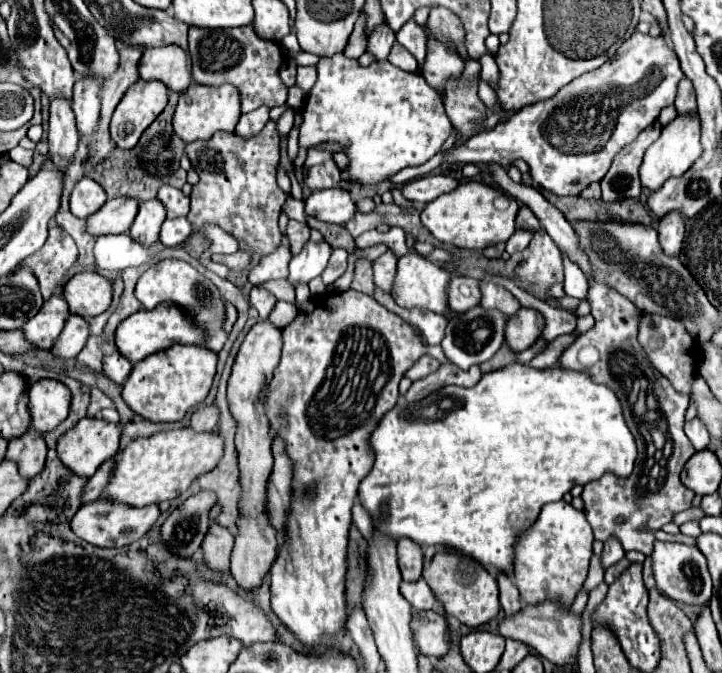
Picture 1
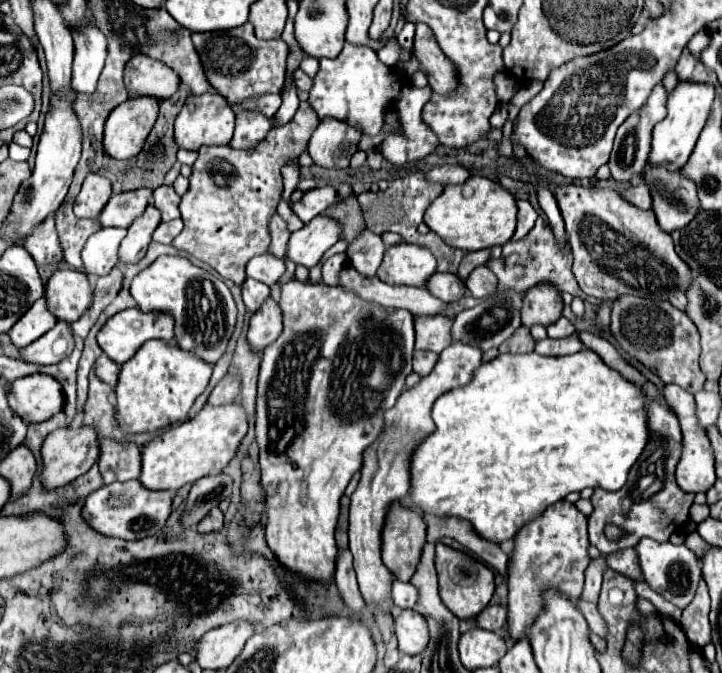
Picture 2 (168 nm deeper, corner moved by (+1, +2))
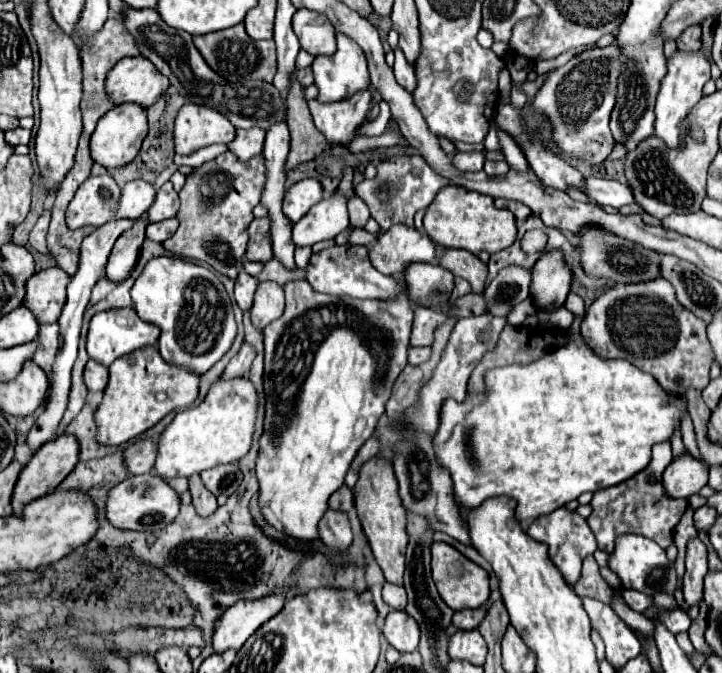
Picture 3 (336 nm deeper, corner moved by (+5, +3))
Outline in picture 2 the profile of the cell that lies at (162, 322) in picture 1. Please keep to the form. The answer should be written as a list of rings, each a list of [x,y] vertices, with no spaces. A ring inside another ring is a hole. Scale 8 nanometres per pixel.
[[[133,307],[133,309],[125,309],[117,315],[113,315],[105,327],[99,331],[97,335],[97,341],[99,341],[99,347],[105,351],[105,355],[109,359],[113,359],[115,363],[123,365],[125,361],[129,361],[137,351],[139,347],[149,341],[149,339],[163,339],[163,341],[171,341],[175,335],[173,335],[173,317],[169,313],[159,313],[159,311],[151,311],[151,313],[143,313],[141,309]]]

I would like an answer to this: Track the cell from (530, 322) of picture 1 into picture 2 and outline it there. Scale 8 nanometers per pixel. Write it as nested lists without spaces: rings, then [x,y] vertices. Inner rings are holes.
[[[537,285],[523,295],[521,305],[521,323],[525,327],[533,325],[551,325],[561,317],[563,301],[559,291],[551,285]]]

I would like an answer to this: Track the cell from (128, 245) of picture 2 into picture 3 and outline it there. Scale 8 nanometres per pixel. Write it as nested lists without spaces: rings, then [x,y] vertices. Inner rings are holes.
[[[139,218],[135,222],[135,226],[131,230],[127,230],[123,236],[119,236],[119,240],[115,242],[107,268],[105,268],[105,278],[111,282],[123,282],[129,278],[137,256],[139,256],[139,248],[145,240],[145,228],[147,228],[147,220]]]

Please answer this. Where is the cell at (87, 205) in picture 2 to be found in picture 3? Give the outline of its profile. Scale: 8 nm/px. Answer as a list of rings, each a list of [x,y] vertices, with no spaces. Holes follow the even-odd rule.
[[[111,174],[87,178],[67,208],[67,226],[103,226],[115,218],[121,188],[115,184]]]

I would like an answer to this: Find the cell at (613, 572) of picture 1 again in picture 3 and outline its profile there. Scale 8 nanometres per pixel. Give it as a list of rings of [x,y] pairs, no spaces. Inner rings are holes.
[[[587,556],[583,560],[583,570],[581,570],[581,578],[575,582],[573,590],[579,596],[593,596],[605,604],[611,604],[611,596],[613,596],[613,588],[601,578],[597,562],[593,556]]]

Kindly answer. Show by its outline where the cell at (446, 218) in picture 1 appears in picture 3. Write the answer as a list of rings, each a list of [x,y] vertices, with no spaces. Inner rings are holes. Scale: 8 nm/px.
[[[445,186],[435,196],[433,204],[427,208],[427,214],[423,218],[423,228],[433,242],[443,244],[447,248],[463,248],[473,254],[501,252],[503,248],[511,246],[517,238],[515,216],[509,210],[497,210],[493,206],[491,196],[469,192],[459,186]]]

